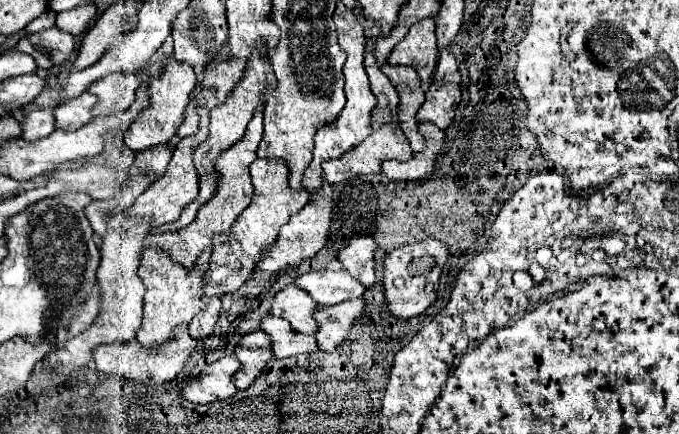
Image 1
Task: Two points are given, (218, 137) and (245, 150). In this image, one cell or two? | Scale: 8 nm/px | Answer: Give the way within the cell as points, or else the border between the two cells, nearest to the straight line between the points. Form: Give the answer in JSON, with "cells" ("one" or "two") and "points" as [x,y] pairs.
{"cells":"two","points":[[214,196],[220,184],[220,173],[218,173],[216,167],[217,158],[245,137],[247,126],[253,119],[257,108],[264,107]]}

